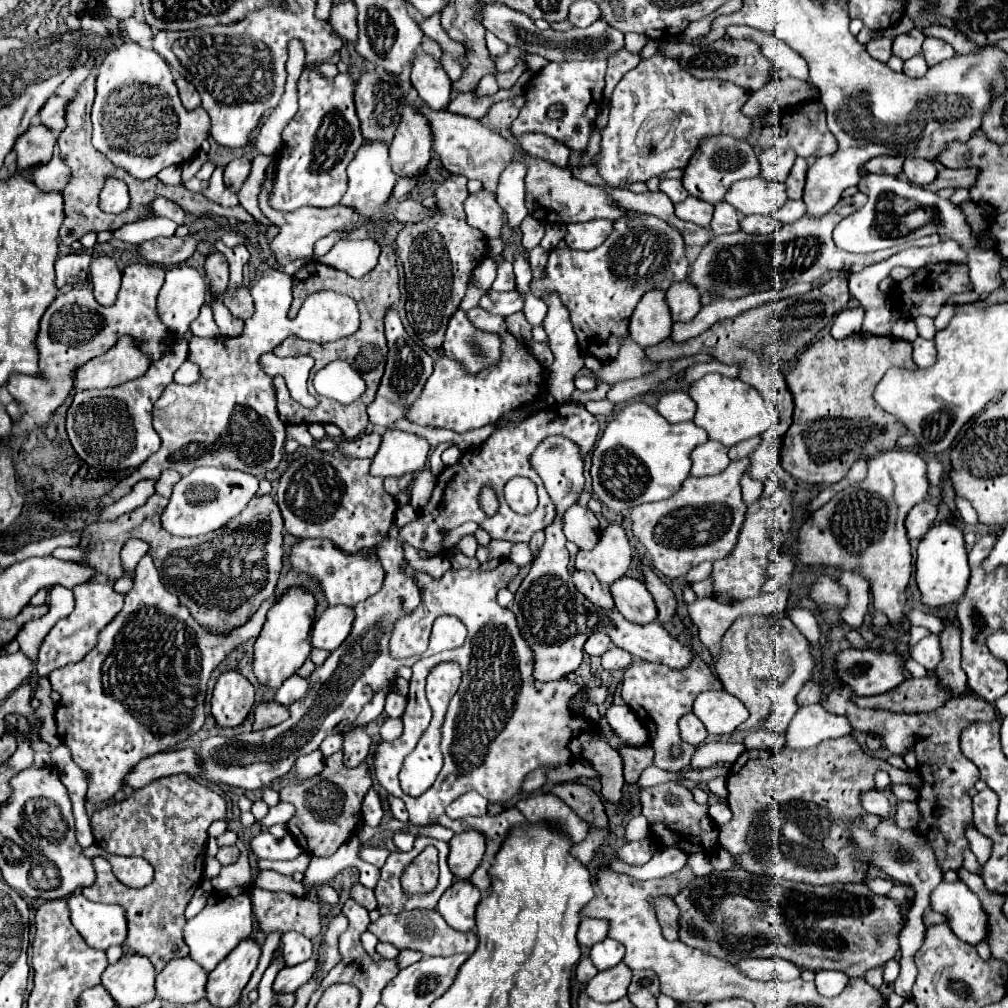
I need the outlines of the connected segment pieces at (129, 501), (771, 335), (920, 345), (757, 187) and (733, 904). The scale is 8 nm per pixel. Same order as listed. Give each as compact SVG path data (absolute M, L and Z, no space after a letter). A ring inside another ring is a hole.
M151 479L139 481L139 483L133 487L133 491L131 491L129 495L125 495L125 497L119 499L117 503L109 505L109 507L101 513L101 517L99 517L95 523L115 521L119 515L125 515L125 513L129 513L129 511L141 507L141 505L147 503L147 499L155 493L155 487L153 487L153 485L155 485L155 481L151 481Z
M835 277L827 285L813 289L801 297L785 297L777 301L769 301L761 307L749 309L745 313L739 313L731 319L723 319L715 323L705 333L691 337L683 343L673 343L671 339L665 339L663 343L645 349L645 353L651 357L651 361L667 361L667 359L683 359L693 357L699 353L707 353L715 357L717 361L725 365L739 365L739 379L755 387L765 401L771 401L779 411L779 423L783 427L791 425L793 415L793 395L787 391L787 381L783 375L783 367L799 353L803 353L815 339L819 339L819 333L831 325L831 319L847 307L851 295L847 281L841 277ZM777 315L781 315L781 321L777 321Z
M917 337L913 341L913 361L917 363L917 367L929 367L935 363L935 359L937 359L935 343L923 337Z
M755 177L731 185L731 189L725 195L725 201L743 215L751 215L751 213L771 215L785 205L787 193L783 183Z
M743 869L713 871L705 877L695 877L679 895L673 897L679 907L679 939L689 947L703 949L705 953L723 961L737 961L747 957L783 957L791 959L801 969L835 969L847 977L863 977L869 969L881 967L899 951L897 935L901 931L899 903L887 895L873 893L865 883L843 883L815 887L807 883L793 883L775 879L771 875L751 875Z

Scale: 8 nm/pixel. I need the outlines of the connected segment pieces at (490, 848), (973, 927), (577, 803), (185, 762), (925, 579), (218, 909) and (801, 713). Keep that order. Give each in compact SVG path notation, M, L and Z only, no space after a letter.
M507 807L503 813L499 815L483 815L483 817L467 817L467 819L459 819L459 821L451 821L447 815L439 817L439 825L453 829L455 833L463 833L467 829L479 831L481 835L485 835L487 841L487 861L491 863L493 857L497 855L503 839L507 837L507 833L515 827L523 823L523 815L515 809L515 807Z
M959 879L953 883L939 883L931 893L931 907L947 917L947 925L953 933L969 943L979 945L989 937L989 919L975 893Z
M561 783L551 789L563 803L567 803L583 821L587 821L591 827L605 829L609 827L609 817L605 813L605 807L589 787L579 783Z
M189 747L177 751L161 751L143 759L143 763L139 763L139 767L135 767L131 775L127 775L125 785L131 789L141 789L143 785L159 777L167 777L173 773L187 773L191 777L197 777L199 771L199 757L195 755L195 749Z
M937 523L933 525L917 549L917 587L921 591L921 603L927 607L945 607L949 603L955 603L963 597L963 591L967 589L969 579L969 563L967 563L967 551L963 533L949 525L949 523Z
M229 889L211 895L207 907L199 915L187 921L183 933L185 933L185 943L189 947L189 957L211 973L241 943L241 939L247 939L251 935L251 929L253 929L253 911L247 891Z
M801 705L787 729L783 747L807 749L841 735L849 735L851 725L843 715L825 711L821 705Z

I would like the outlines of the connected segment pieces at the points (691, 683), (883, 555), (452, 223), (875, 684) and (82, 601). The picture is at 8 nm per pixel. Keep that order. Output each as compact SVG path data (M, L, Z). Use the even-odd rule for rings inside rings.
M695 659L695 663L691 663L691 667L681 669L681 671L669 669L669 667L663 667L657 663L637 663L637 665L625 669L621 697L635 713L637 713L637 707L641 707L645 711L643 725L651 733L651 745L655 749L653 765L667 769L667 771L675 771L675 773L689 767L689 761L695 754L695 746L683 743L683 739L679 737L677 721L681 715L685 715L693 709L693 701L699 693L722 688L720 680L712 671L710 666L701 659ZM673 747L681 749L679 757L671 755Z
M885 451L869 461L867 479L847 491L839 491L827 505L819 507L811 513L811 517L805 521L797 535L797 543L789 549L785 547L785 553L799 555L801 563L805 565L819 565L819 567L843 567L843 569L861 569L865 579L871 583L873 591L873 607L875 611L881 611L887 615L891 627L895 631L903 629L905 613L903 607L907 603L907 583L911 577L911 549L909 539L905 535L905 515L913 505L923 501L929 491L929 479L927 479L927 465L925 459L919 453L913 451Z
M451 175L435 189L437 205L443 213L405 225L395 239L395 251L405 271L407 319L427 347L443 345L447 319L459 309L473 269L487 255L487 237L477 227L467 225L463 211L467 195L467 179L463 179L463 175Z
M881 647L877 648L877 651L876 649L843 649L835 655L837 677L845 685L849 685L855 695L881 695L903 683L902 656L887 652Z
M87 581L81 583L79 587L73 587L75 595L75 609L71 615L59 619L55 627L49 631L45 637L41 649L39 649L39 659L37 659L37 673L41 677L47 677L51 671L65 667L69 663L81 661L87 651L91 651L97 643L97 633L113 621L113 617L121 611L123 607L123 595L117 593L109 583L97 583L97 581Z

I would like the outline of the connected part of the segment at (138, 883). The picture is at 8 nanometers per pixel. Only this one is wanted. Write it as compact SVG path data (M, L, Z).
M91 845L87 849L83 849L85 857L95 857L101 855L111 863L113 875L125 883L128 887L139 889L145 887L147 883L151 883L153 877L153 867L143 859L143 857L119 857L119 855L111 855L107 851L103 851L99 845Z

